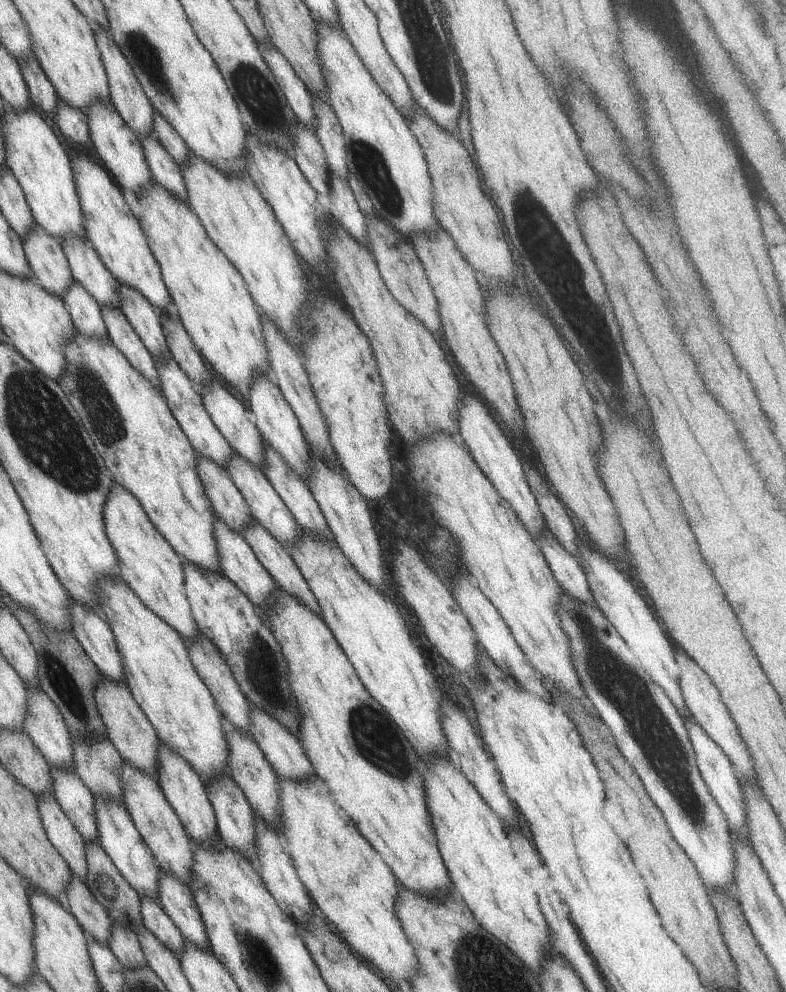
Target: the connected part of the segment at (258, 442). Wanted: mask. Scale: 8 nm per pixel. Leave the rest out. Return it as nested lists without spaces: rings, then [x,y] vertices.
[[[214,379],[204,383],[197,390],[201,394],[206,412],[210,415],[212,422],[226,439],[226,442],[233,447],[234,452],[243,456],[252,464],[263,468],[265,448],[262,444],[264,444],[264,440],[250,415],[250,409],[243,406],[242,402],[224,387],[224,384],[221,385]]]

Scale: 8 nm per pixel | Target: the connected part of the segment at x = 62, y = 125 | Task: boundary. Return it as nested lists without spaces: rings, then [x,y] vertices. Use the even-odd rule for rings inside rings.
[[[58,100],[53,120],[58,124],[60,132],[78,146],[90,144],[90,131],[85,112],[71,107],[69,104]]]

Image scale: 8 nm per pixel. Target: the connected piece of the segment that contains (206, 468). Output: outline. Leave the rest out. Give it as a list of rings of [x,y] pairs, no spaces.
[[[197,455],[196,470],[216,516],[232,530],[242,534],[243,528],[252,523],[250,509],[232,482],[227,468],[208,457]]]

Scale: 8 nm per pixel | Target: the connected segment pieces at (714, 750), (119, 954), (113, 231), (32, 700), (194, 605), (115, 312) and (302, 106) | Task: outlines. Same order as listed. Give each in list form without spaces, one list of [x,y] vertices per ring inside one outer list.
[[[693,717],[685,718],[685,727],[695,752],[697,767],[716,804],[718,804],[720,810],[724,813],[730,832],[741,841],[750,845],[745,804],[741,795],[741,784],[733,769],[733,764],[724,754],[724,751],[704,732],[704,729]]]
[[[112,920],[107,945],[124,969],[148,967],[137,934],[127,924]]]
[[[83,153],[71,159],[71,167],[84,219],[86,239],[91,242],[106,268],[118,284],[126,284],[143,294],[160,314],[175,315],[171,298],[162,280],[160,265],[150,250],[139,220],[128,207],[124,194],[112,178],[111,172]]]
[[[27,688],[27,711],[23,722],[24,732],[32,739],[36,748],[48,761],[52,769],[73,770],[73,740],[67,724],[60,714],[55,702],[42,690]]]
[[[186,563],[184,564],[183,575],[185,593],[190,603],[192,616],[197,624],[197,630],[202,636],[210,640],[226,659],[242,694],[249,700],[250,704],[266,711],[283,727],[298,736],[300,714],[298,714],[297,702],[289,685],[288,667],[278,641],[272,636],[268,625],[264,624],[258,608],[230,579],[227,579],[220,572],[208,572],[195,564]]]
[[[108,305],[101,307],[101,313],[107,336],[114,343],[114,346],[124,354],[128,362],[138,372],[148,377],[148,380],[153,382],[155,387],[158,387],[161,392],[155,360],[128,322],[128,319],[124,316],[124,313],[119,307]]]
[[[271,43],[258,44],[264,62],[268,65],[284,96],[294,113],[298,123],[306,125],[313,130],[315,116],[312,110],[312,99],[307,86],[293,71],[288,59]]]

